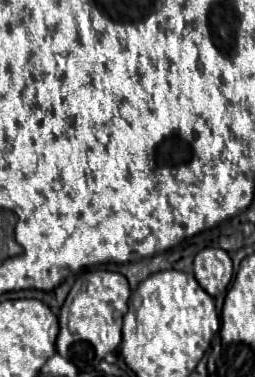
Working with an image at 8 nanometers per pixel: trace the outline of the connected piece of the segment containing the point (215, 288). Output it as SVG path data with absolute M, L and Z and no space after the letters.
M204 248L194 258L194 276L198 284L216 296L224 292L232 280L232 260L222 248Z

